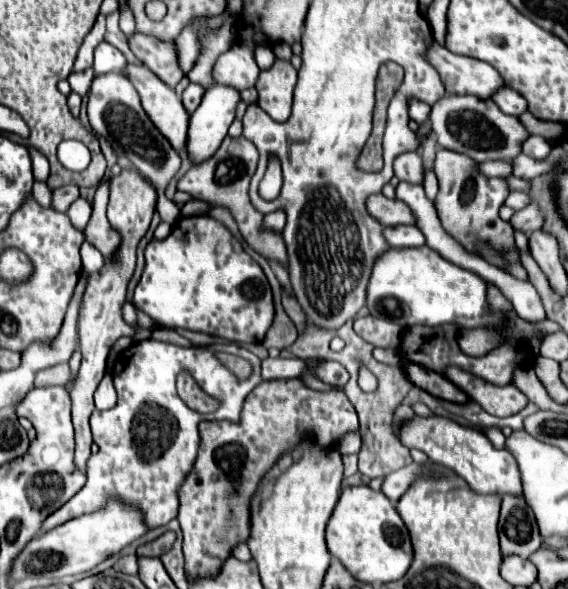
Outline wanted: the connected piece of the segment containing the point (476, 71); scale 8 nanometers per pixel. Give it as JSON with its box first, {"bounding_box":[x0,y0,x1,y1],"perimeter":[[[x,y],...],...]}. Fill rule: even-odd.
{"bounding_box":[428,40,504,100],"perimeter":[[[436,40],[428,48],[428,62],[440,72],[444,88],[452,94],[472,94],[486,100],[504,86],[496,68],[476,58],[452,54]]]}

